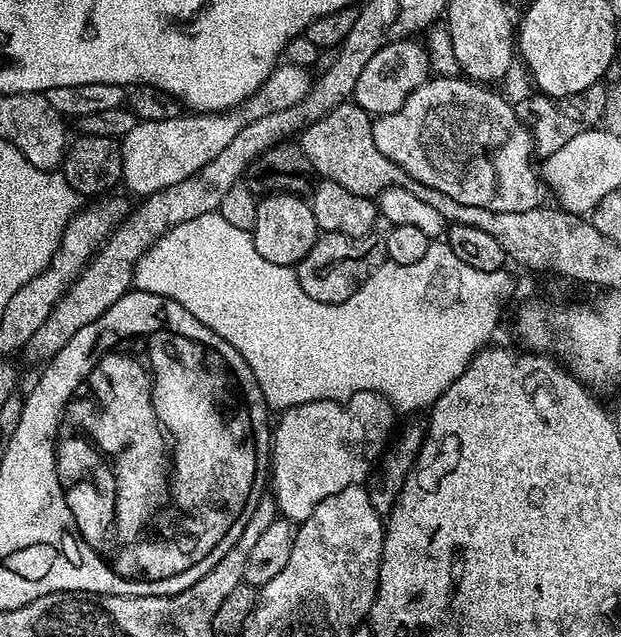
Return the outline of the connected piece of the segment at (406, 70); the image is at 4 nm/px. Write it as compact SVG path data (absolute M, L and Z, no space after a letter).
M404 40L385 44L385 48L381 48L377 52L377 56L373 56L373 60L369 60L369 64L365 64L361 76L357 76L353 101L366 114L372 116L392 114L405 104L405 100L409 100L409 96L414 90L421 88L431 73L431 60L427 47L422 41Z

